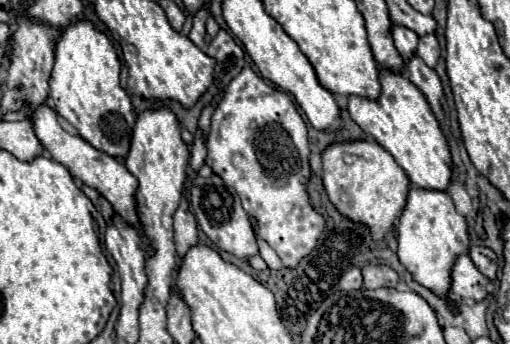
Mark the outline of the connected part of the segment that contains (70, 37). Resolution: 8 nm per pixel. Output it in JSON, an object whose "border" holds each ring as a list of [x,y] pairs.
{"border":[[[86,17],[60,29],[60,37],[54,43],[50,97],[56,103],[56,111],[72,123],[92,147],[112,157],[126,157],[134,113],[130,95],[120,87],[120,59],[110,39]]]}

